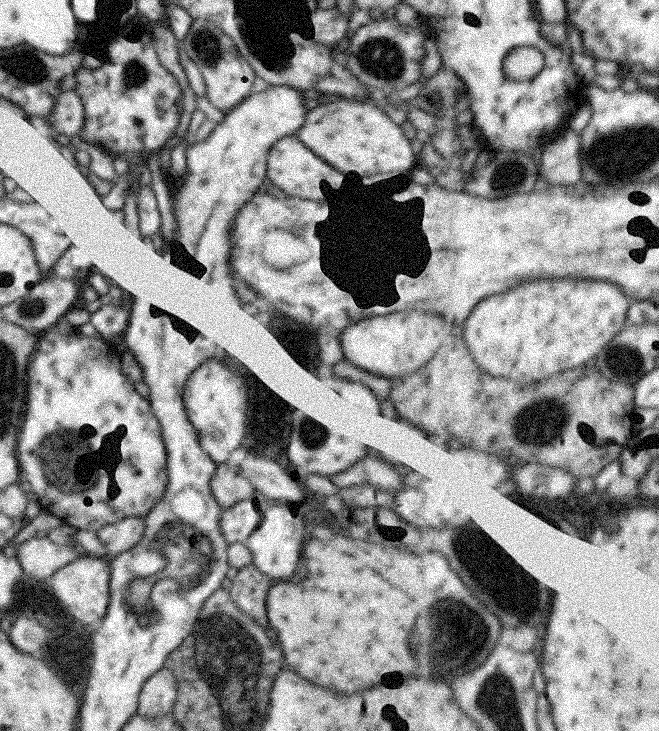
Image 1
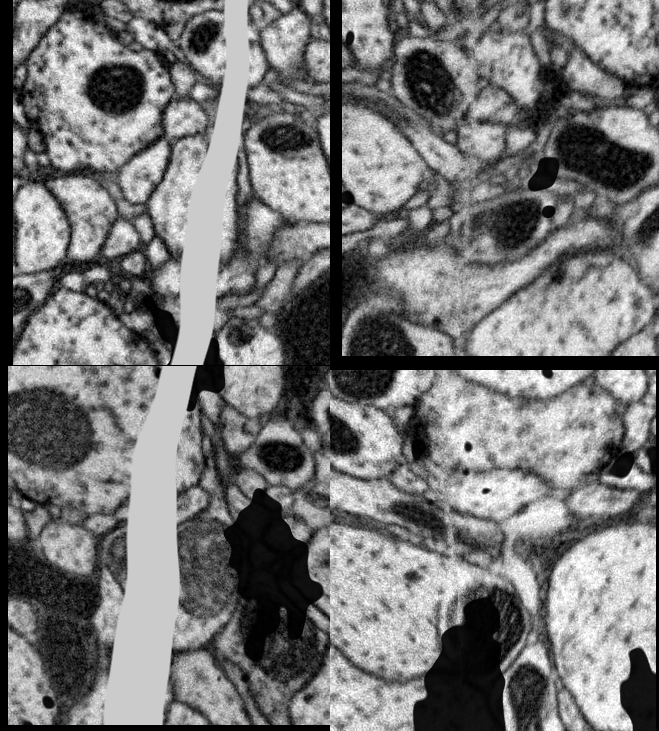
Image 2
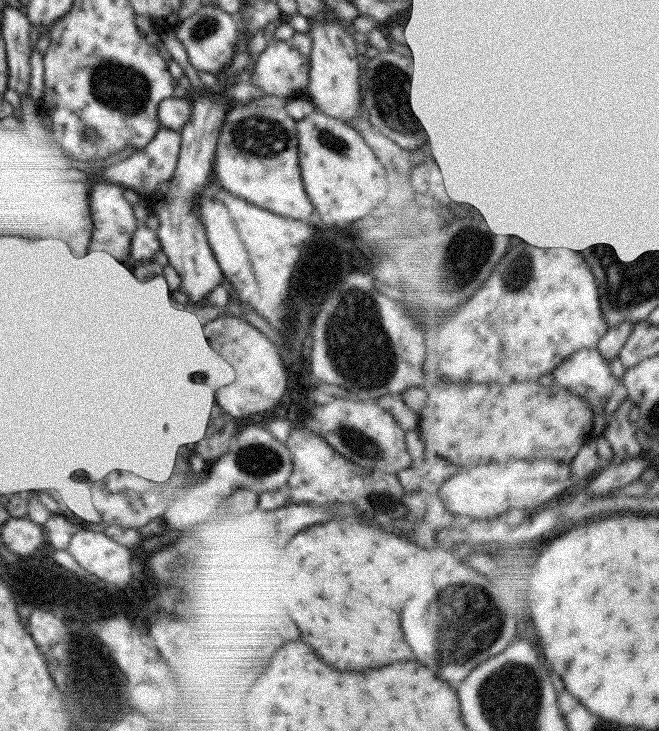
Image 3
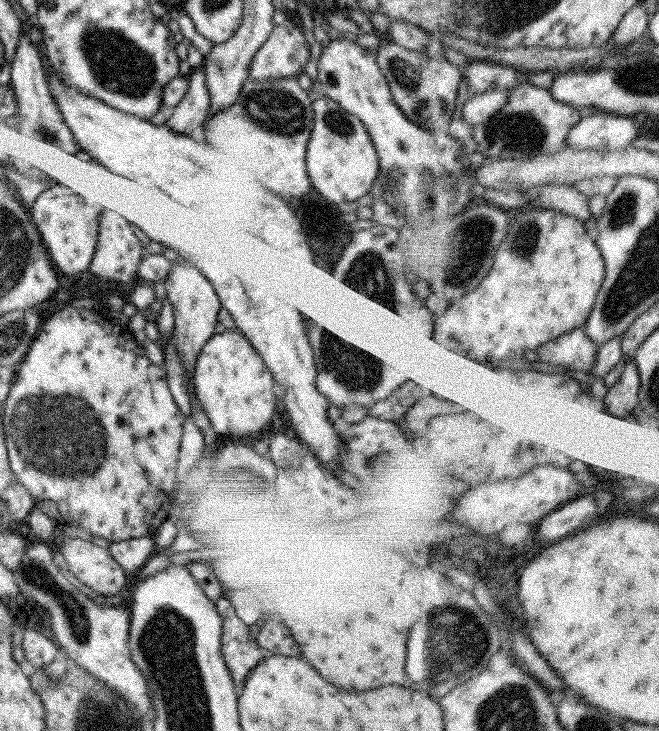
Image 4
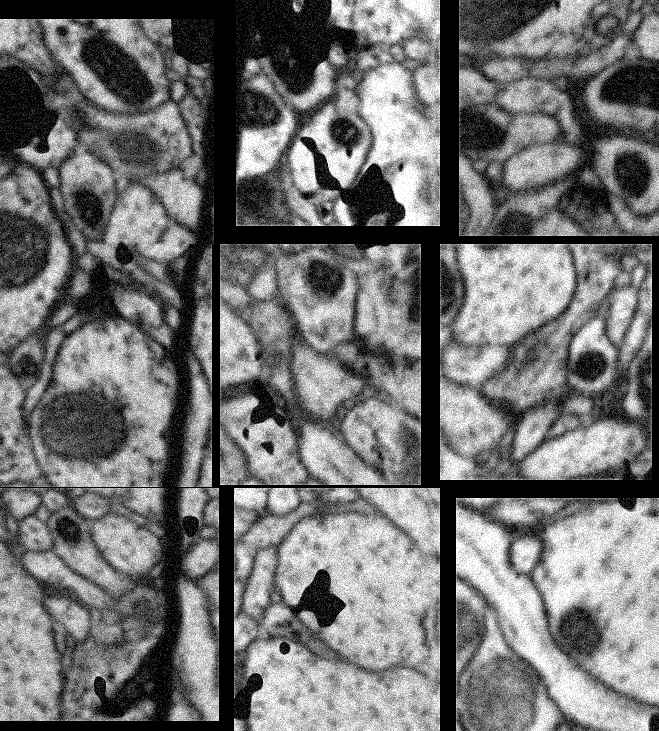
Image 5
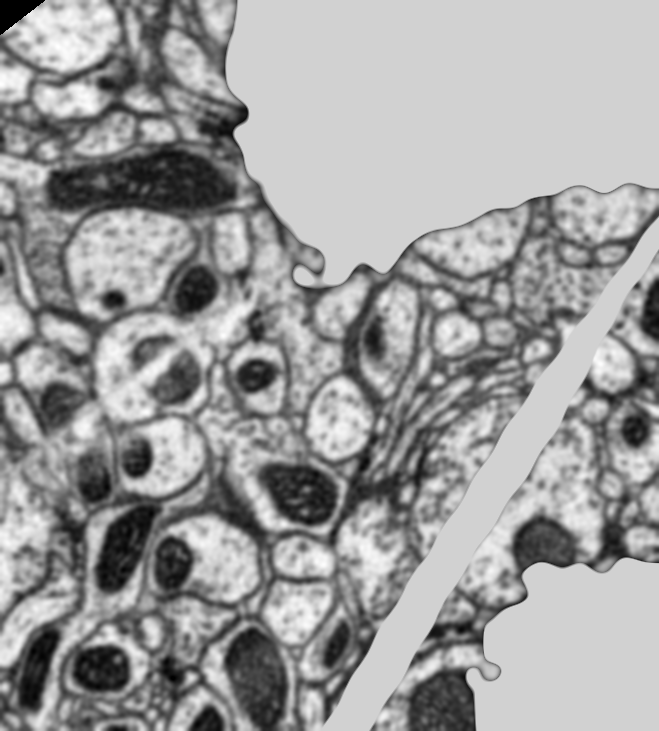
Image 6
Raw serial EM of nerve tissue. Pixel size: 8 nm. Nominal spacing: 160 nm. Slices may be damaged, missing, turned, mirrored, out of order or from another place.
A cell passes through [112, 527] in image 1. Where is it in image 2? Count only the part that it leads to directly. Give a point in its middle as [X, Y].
[196, 500]

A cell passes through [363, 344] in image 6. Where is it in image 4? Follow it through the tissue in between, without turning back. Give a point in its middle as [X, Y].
[307, 496]

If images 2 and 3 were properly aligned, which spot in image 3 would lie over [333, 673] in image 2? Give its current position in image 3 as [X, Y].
[297, 665]

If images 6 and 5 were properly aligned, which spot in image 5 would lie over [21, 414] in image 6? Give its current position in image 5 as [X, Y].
[476, 86]

